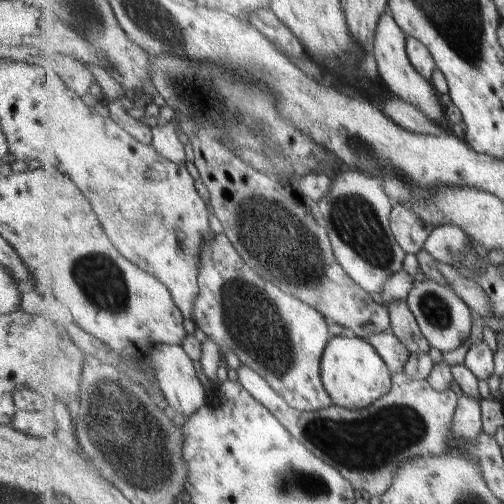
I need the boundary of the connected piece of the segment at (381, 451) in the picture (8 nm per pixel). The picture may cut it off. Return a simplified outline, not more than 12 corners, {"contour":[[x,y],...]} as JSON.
{"contour":[[405,372],[369,408],[300,411],[239,384],[363,496],[454,441],[459,396]]}

